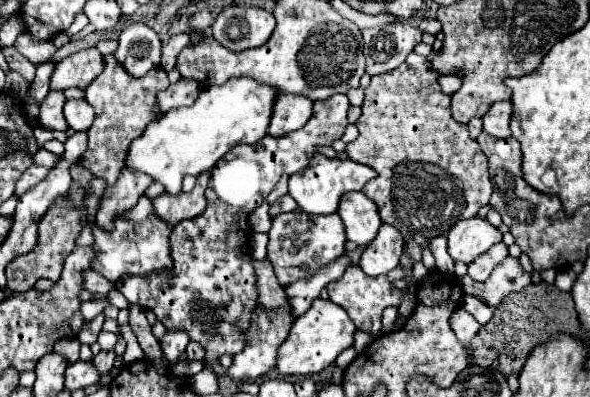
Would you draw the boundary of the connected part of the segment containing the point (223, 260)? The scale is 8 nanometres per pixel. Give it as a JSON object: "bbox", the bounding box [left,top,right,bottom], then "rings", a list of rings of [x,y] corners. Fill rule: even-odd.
{"bbox":[117,94,349,364],"rings":[[[345,94],[315,102],[311,120],[297,132],[271,138],[265,136],[253,146],[235,146],[211,170],[207,186],[207,208],[191,222],[179,222],[171,234],[171,256],[175,266],[147,278],[125,276],[117,282],[119,292],[143,310],[153,310],[169,330],[185,330],[191,340],[201,342],[211,364],[221,354],[237,354],[245,346],[245,332],[257,306],[255,270],[251,264],[249,214],[267,200],[283,174],[295,174],[309,164],[317,146],[331,146],[347,126],[349,100]]]}

